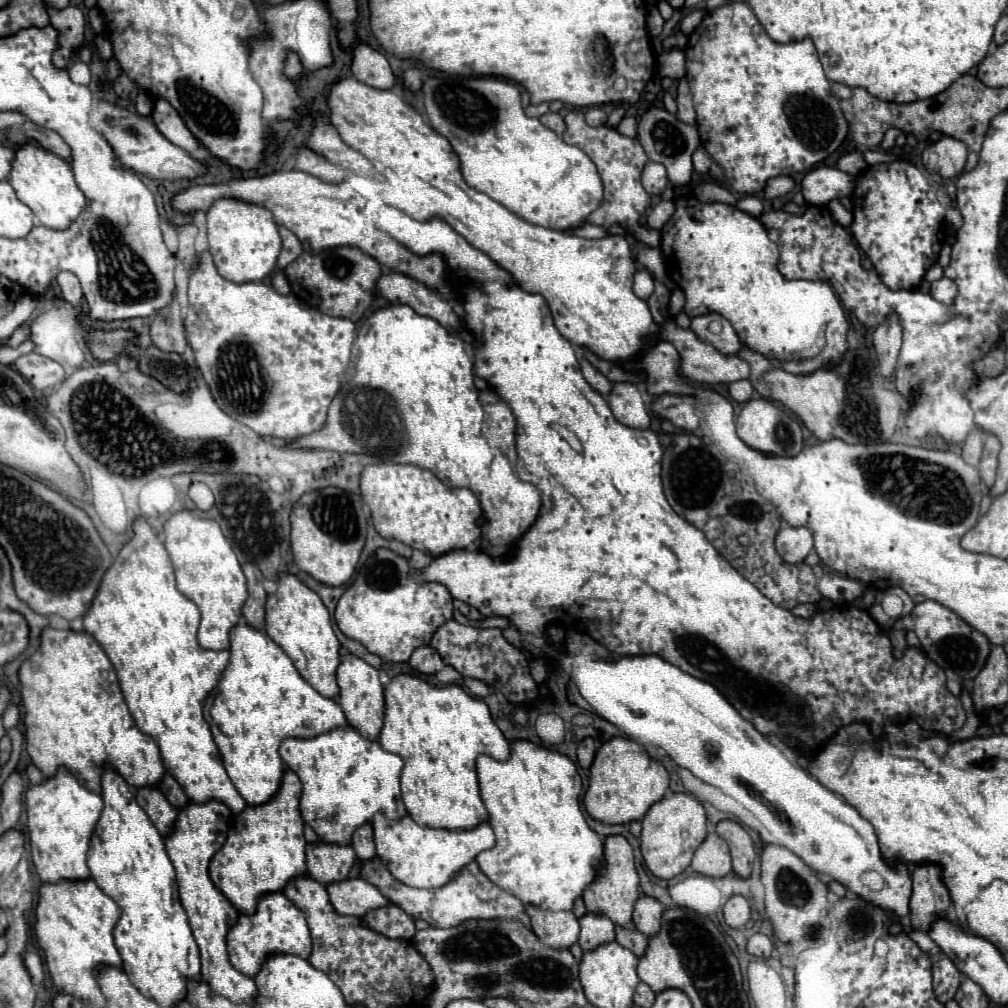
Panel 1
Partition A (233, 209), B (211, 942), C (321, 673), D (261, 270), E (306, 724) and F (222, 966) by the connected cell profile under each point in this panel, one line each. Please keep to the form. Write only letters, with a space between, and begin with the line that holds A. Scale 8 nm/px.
A D
B F
C
E

